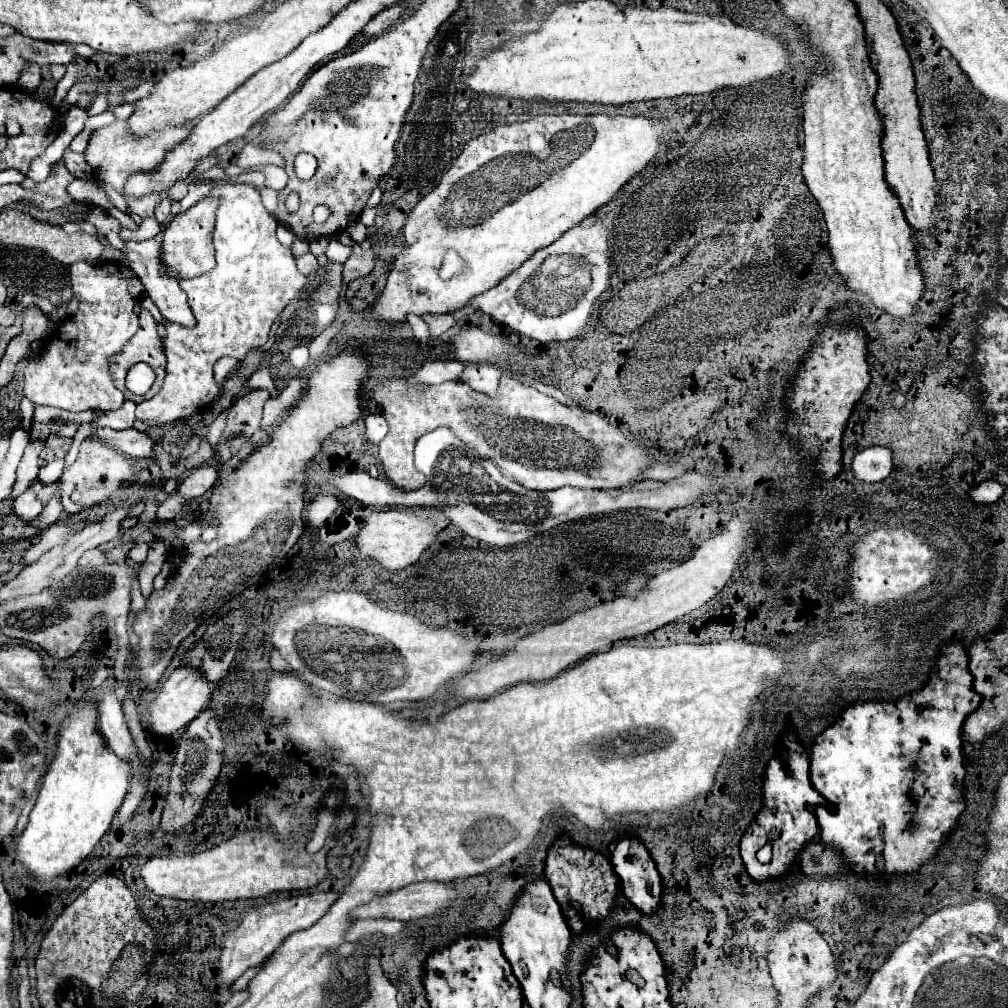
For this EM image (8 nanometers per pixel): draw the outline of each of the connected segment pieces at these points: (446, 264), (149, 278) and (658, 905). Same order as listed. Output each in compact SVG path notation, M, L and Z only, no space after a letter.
M446 249L444 261L442 261L442 267L440 267L440 277L450 279L454 275L460 275L464 269L466 269L466 263L462 261L462 257L454 249Z
M160 237L158 241L156 239L148 239L148 241L142 241L142 243L126 243L128 247L128 259L130 259L130 267L134 269L134 273L138 275L138 279L142 281L142 285L146 287L148 291L148 297L156 303L156 307L160 309L162 317L166 321L172 321L180 327L194 327L196 325L196 319L190 311L190 305L188 305L188 299L186 299L186 293L180 289L178 281L172 279L170 275L166 275L162 263L160 263Z
M620 837L610 845L610 861L614 865L616 875L620 877L624 897L646 917L656 915L662 909L662 877L656 869L656 863L648 855L646 847L636 837Z

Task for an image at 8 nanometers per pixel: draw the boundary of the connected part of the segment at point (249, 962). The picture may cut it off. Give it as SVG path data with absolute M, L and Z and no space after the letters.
M312 891L312 893L282 897L278 901L254 907L242 919L242 923L232 933L226 935L226 941L224 941L224 947L220 953L220 965L218 965L220 981L224 985L232 985L248 967L258 967L260 963L264 963L288 935L312 927L328 911L328 907L336 901L336 897L338 895L334 891L328 891L328 893Z

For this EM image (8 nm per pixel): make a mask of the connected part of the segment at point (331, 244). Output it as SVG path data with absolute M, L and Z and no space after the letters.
M328 237L328 249L326 249L326 257L334 263L344 263L350 257L350 247L342 245L336 237Z

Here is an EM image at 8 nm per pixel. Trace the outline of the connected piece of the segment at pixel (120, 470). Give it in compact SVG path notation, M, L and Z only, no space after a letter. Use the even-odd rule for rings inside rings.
M88 437L88 439L84 439L82 445L80 445L80 453L78 453L76 463L72 463L56 483L46 485L46 483L42 483L42 481L36 479L36 481L32 481L30 489L40 495L40 499L42 499L44 505L52 499L54 493L60 493L60 495L62 495L62 507L64 507L64 511L66 511L66 513L78 513L78 511L82 511L84 507L90 509L90 507L94 507L94 505L106 501L106 499L108 499L110 495L114 495L116 491L124 489L124 487L130 483L130 479L134 477L134 471L136 471L136 461L134 461L132 457L126 457L124 453L118 453L114 447L106 445L106 443L100 441L98 437ZM74 489L78 489L78 491L82 493L82 499L84 499L84 501L82 501L80 505L74 505L74 503L70 501L70 493L72 493Z

